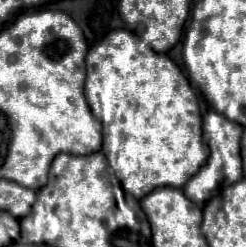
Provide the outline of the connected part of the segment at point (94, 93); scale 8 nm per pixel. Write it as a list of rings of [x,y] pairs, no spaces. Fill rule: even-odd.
[[[127,29],[111,31],[103,41],[93,45],[85,57],[87,81],[85,97],[91,113],[103,125],[103,147],[109,167],[121,181],[121,187],[135,199],[145,197],[157,187],[183,187],[209,157],[209,147],[201,139],[201,113],[197,97],[181,69],[161,53],[149,49]]]

